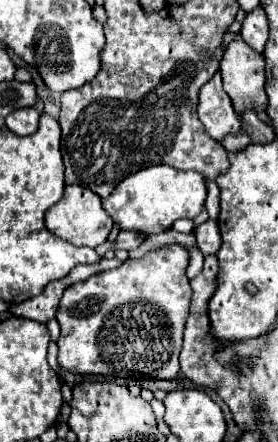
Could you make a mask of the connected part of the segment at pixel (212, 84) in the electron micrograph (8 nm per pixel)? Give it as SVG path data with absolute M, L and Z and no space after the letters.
M216 72L200 90L198 118L204 124L208 136L216 142L222 142L226 136L238 134L242 130L238 114L232 108L232 100L222 88L220 72Z

